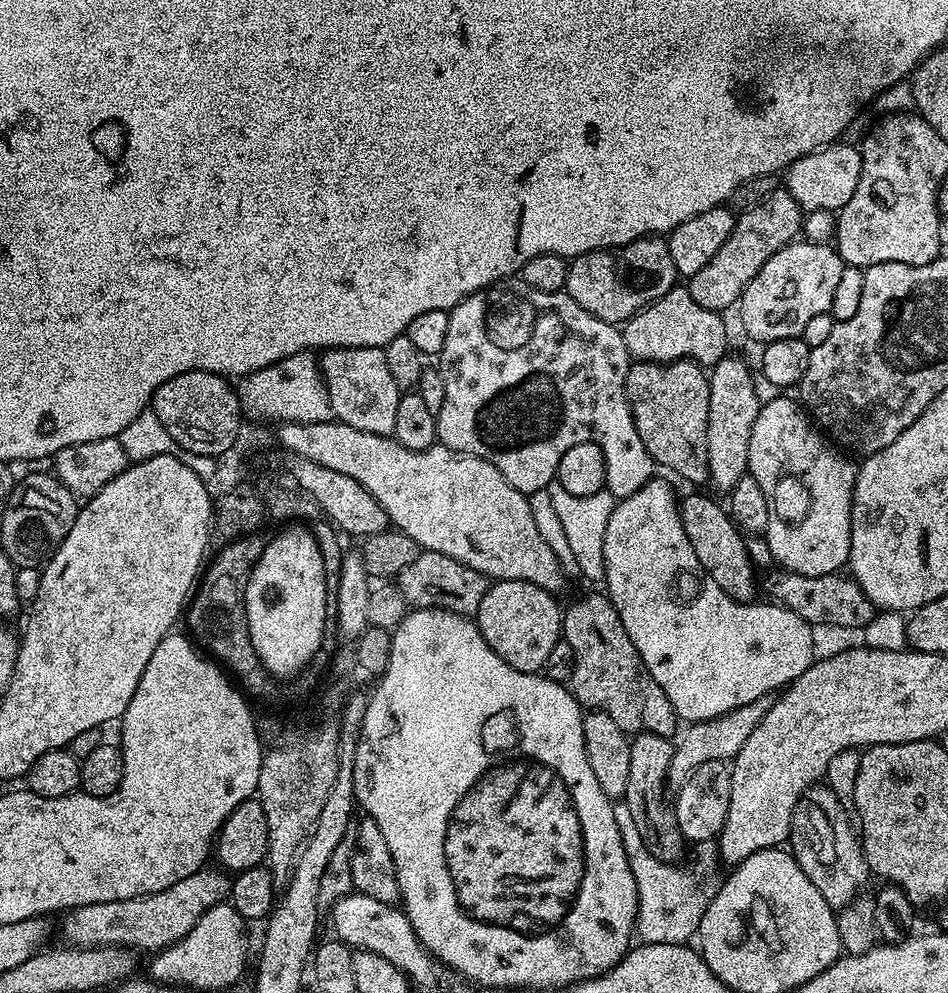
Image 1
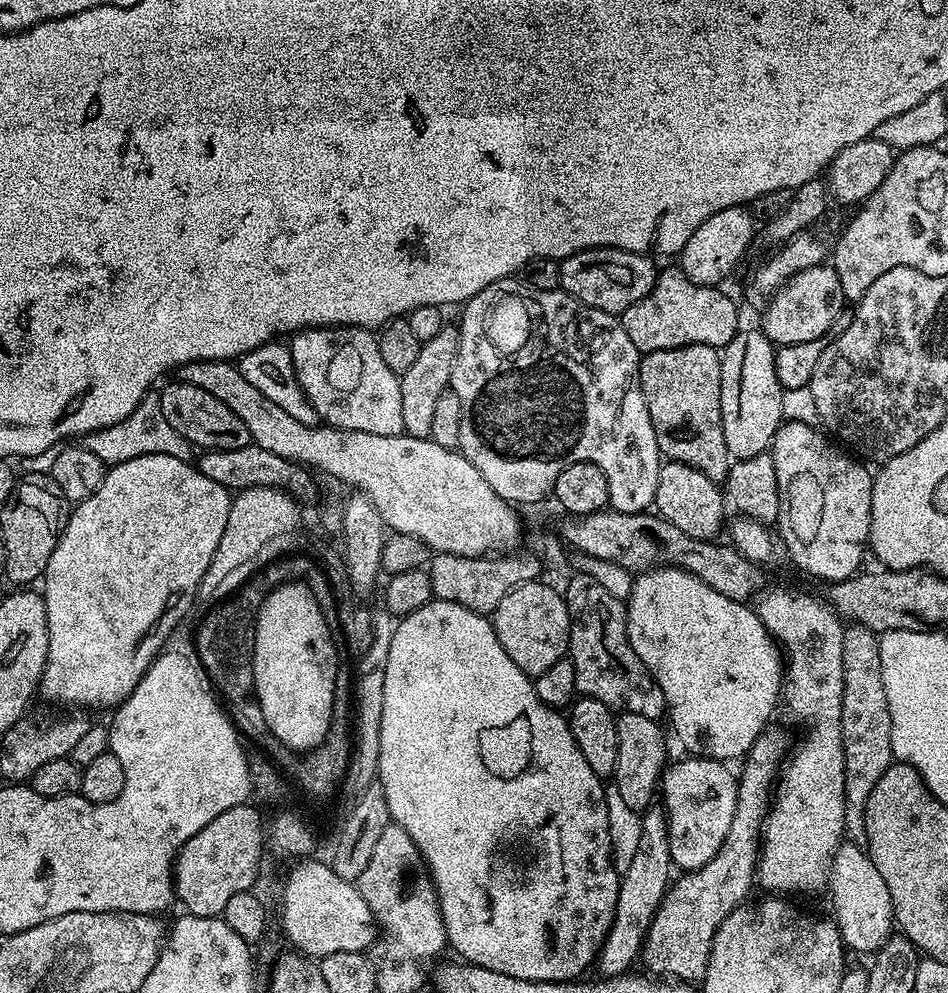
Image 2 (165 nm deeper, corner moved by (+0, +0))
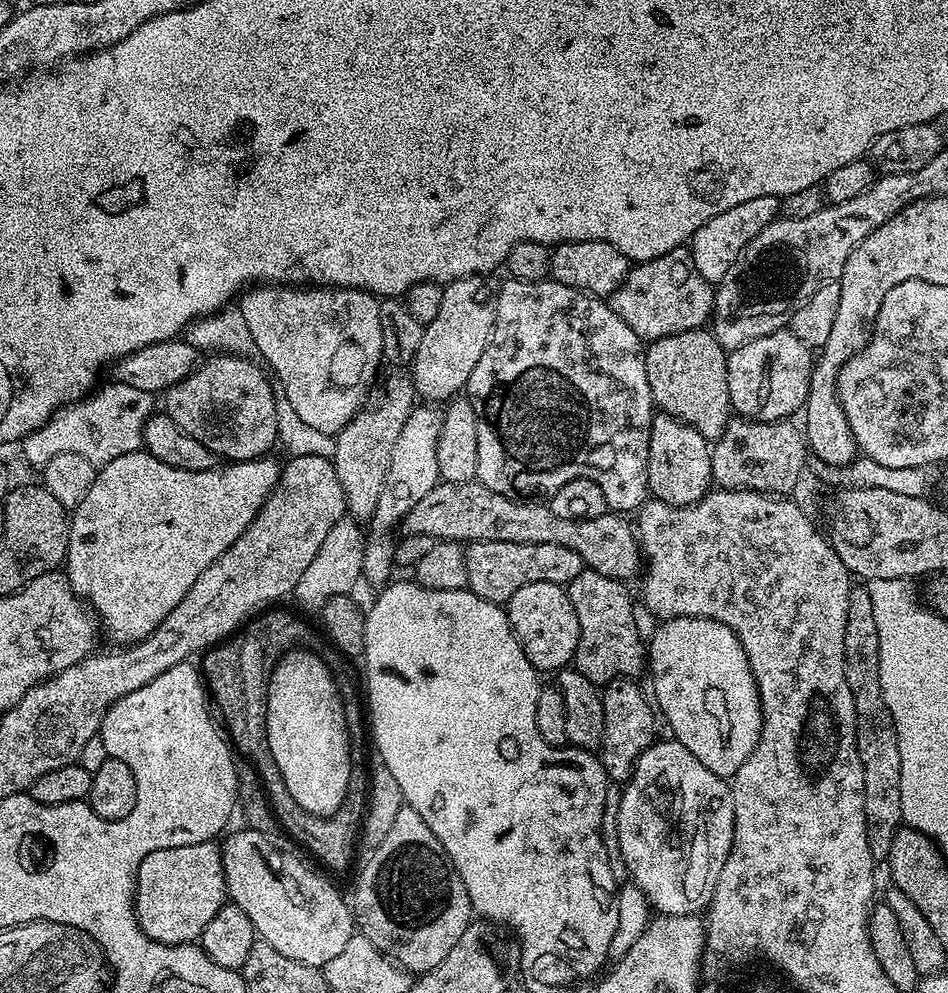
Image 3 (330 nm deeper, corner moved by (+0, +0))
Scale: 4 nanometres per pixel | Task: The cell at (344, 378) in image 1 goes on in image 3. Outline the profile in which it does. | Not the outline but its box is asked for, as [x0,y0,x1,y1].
[238,286,384,437]

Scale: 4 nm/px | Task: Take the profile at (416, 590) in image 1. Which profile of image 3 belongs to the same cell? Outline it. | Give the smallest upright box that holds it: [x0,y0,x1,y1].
[464,540,585,605]

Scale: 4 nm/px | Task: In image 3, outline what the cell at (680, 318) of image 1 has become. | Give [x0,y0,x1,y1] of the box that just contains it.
[610,247,715,342]

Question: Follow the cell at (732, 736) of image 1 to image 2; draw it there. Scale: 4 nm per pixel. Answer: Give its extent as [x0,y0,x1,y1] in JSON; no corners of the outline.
[596,806,673,977]

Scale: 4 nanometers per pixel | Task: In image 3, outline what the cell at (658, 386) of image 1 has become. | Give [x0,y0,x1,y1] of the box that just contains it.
[644,327,733,442]

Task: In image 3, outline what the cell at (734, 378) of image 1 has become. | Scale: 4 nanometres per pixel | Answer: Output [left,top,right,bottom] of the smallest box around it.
[728,330,813,422]

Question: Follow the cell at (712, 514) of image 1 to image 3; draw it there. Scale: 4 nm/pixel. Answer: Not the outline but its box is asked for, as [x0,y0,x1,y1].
[648,414,713,506]

